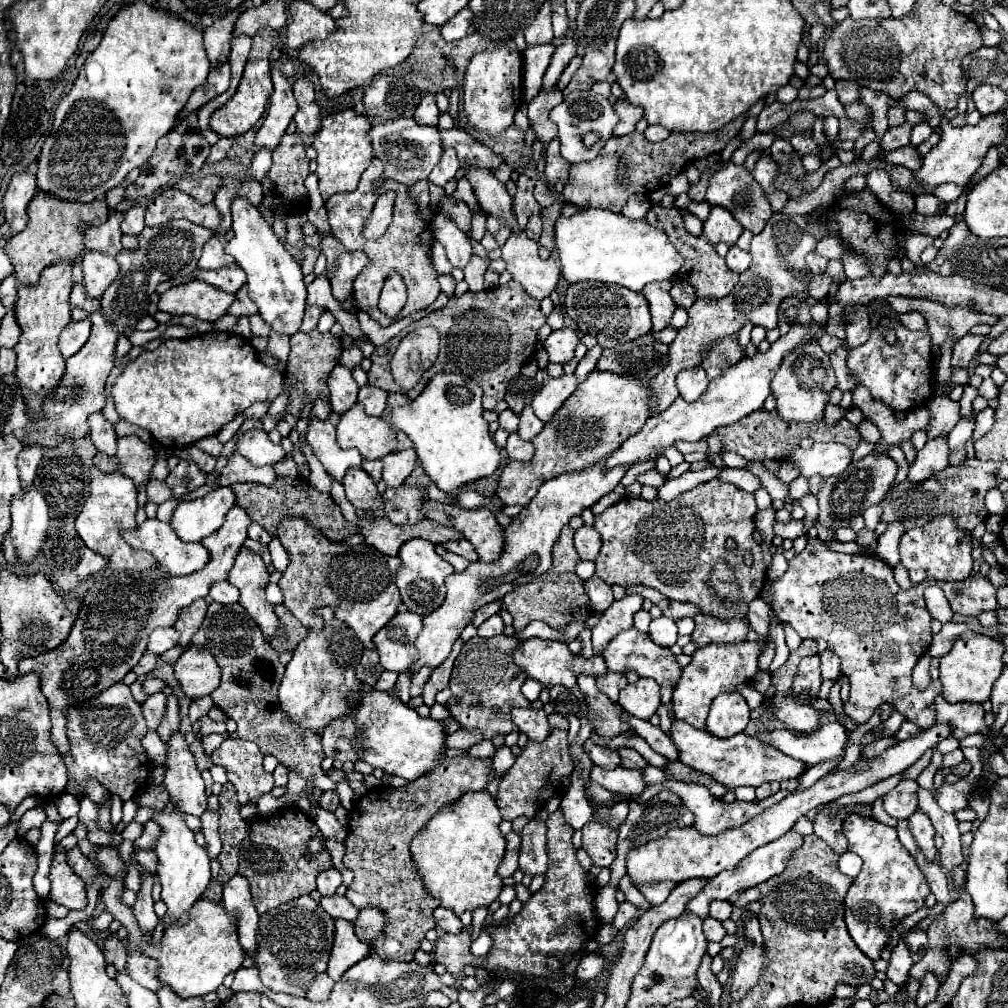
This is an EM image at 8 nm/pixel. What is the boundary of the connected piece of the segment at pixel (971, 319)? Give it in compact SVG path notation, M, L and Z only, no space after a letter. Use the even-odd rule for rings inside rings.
M888 296L885 301L895 312L913 312L913 310L921 312L929 324L929 334L937 336L937 338L931 338L933 346L943 346L947 340L951 340L951 336L955 336L955 342L957 342L963 334L969 332L971 326L975 324L992 326L1000 318L981 312L971 312L960 306L948 308L933 300L927 302L927 300L915 300L905 296Z

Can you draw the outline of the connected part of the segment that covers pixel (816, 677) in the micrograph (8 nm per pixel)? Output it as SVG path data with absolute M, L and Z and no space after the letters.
M809 656L799 662L799 670L793 682L793 690L797 694L797 702L809 704L811 698L817 696L821 686L821 670L819 670L819 656Z

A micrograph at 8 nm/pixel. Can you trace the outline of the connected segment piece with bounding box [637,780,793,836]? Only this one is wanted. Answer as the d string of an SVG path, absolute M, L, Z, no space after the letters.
M665 780L665 782L657 782L657 784L647 784L647 786L645 786L645 792L637 796L637 802L639 802L639 804L641 804L641 802L647 802L647 800L651 800L653 796L657 796L657 794L663 792L663 790L669 790L669 792L677 794L677 796L683 800L683 804L685 804L685 806L693 812L693 816L695 816L693 828L695 828L697 832L703 832L705 836L717 836L717 832L725 832L727 828L741 828L743 824L747 824L747 820L759 816L759 812L765 812L767 808L771 808L771 806L775 806L779 800L783 800L785 796L793 794L793 792L789 792L789 790L779 790L779 792L773 794L773 796L769 796L769 798L761 800L761 802L739 802L739 800L735 800L735 802L731 802L731 804L725 804L723 800L715 798L715 796L709 792L707 786L693 784L693 782L687 784L687 782L679 782L679 780Z

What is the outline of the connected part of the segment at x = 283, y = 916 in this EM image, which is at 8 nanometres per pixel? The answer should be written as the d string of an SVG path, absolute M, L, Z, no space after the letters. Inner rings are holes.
M299 896L261 916L257 940L257 968L261 982L273 992L305 998L315 976L327 970L327 960L333 946L333 918L311 896ZM291 978L295 978L293 984L289 982Z

